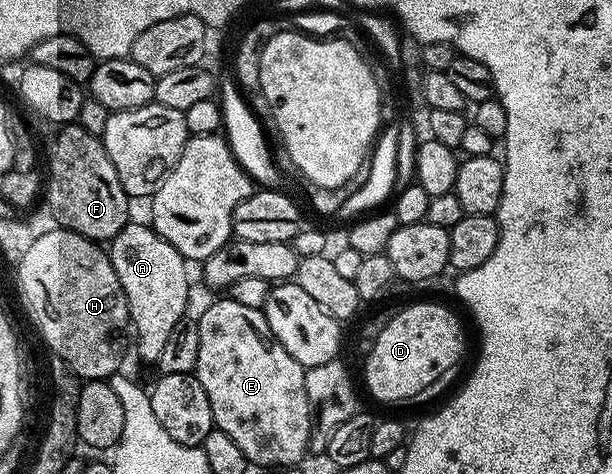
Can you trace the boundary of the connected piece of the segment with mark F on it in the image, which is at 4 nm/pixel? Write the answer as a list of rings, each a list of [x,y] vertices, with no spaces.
[[[72,122],[58,129],[59,137],[51,148],[51,173],[45,176],[46,203],[59,220],[62,227],[76,232],[96,242],[109,242],[125,225],[129,223],[129,202],[127,192],[121,186],[121,178],[117,178],[117,170],[113,162],[109,162],[109,154],[103,148],[100,137],[89,134],[80,128],[78,123]]]

